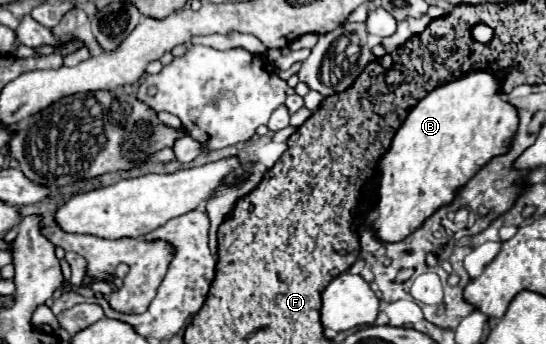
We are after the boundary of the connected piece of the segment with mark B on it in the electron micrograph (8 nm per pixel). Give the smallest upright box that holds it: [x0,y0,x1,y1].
[366,71,518,243]

